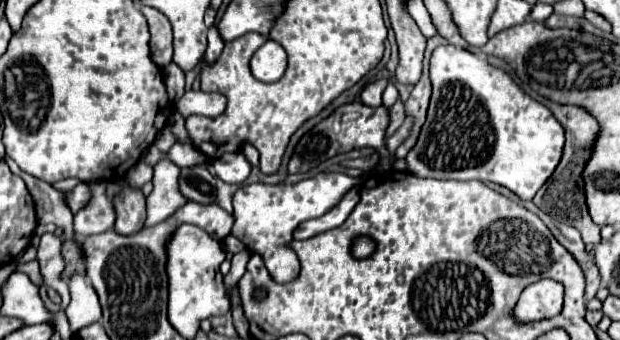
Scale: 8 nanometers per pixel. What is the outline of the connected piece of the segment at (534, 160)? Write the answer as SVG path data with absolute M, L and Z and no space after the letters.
M451 44L439 46L433 52L431 82L433 96L427 122L421 130L417 146L405 158L409 170L415 176L433 176L441 180L495 182L515 192L521 200L531 200L557 168L565 144L563 128L549 108L525 94L505 70L495 68L477 54Z

